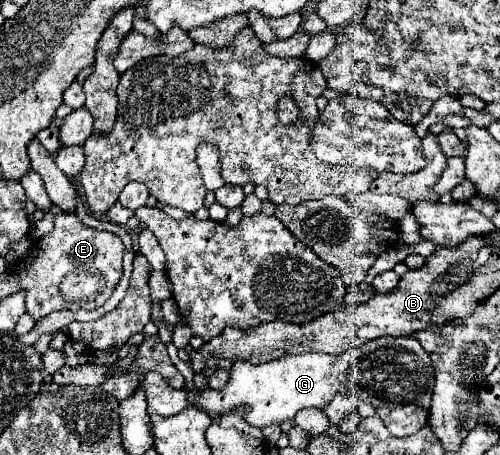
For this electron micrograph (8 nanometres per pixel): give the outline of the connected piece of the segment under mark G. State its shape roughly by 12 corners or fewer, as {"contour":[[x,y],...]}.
{"contour":[[415,336],[341,354],[233,362],[189,392],[213,420],[265,428],[335,394],[373,404],[393,436],[427,424],[433,366]]}

